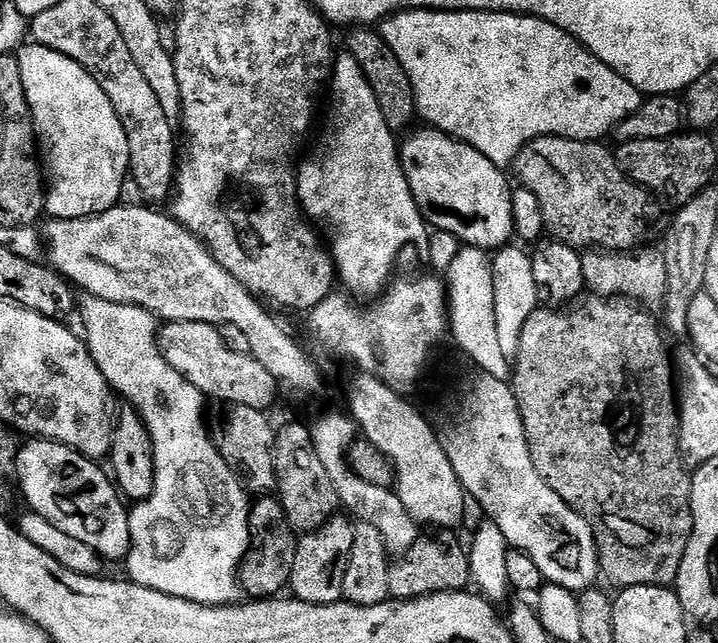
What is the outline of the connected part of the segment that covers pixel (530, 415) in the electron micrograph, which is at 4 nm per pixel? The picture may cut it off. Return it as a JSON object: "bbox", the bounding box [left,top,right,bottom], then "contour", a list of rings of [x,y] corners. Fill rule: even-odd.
{"bbox":[510,294,692,590],"contour":[[[592,294],[573,303],[567,310],[561,310],[556,306],[548,307],[552,308],[538,307],[522,327],[520,352],[510,379],[512,392],[518,402],[530,458],[534,462],[534,470],[542,474],[550,490],[554,490],[554,494],[558,494],[562,502],[569,504],[591,526],[592,536],[596,539],[596,557],[600,559],[603,579],[608,579],[616,590],[634,586],[662,588],[675,585],[688,539],[692,536],[692,477],[683,458],[680,457],[678,388],[677,385],[676,388],[672,385],[672,360],[668,357],[667,346],[664,345],[665,333],[657,317],[655,320],[652,317],[655,315],[647,307],[627,298],[605,298]]]}

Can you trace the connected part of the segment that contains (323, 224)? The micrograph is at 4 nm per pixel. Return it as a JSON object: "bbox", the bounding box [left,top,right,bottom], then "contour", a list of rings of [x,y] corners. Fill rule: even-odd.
{"bbox":[296,56,430,298],"contour":[[[352,56],[335,57],[331,92],[332,113],[324,137],[309,156],[307,153],[299,161],[296,192],[304,215],[318,225],[321,233],[328,232],[326,240],[339,283],[344,283],[353,297],[376,298],[393,279],[392,267],[400,251],[415,240],[427,241],[430,228],[414,202],[404,167],[400,165],[397,137],[386,126],[378,98],[374,98],[362,66]]]}

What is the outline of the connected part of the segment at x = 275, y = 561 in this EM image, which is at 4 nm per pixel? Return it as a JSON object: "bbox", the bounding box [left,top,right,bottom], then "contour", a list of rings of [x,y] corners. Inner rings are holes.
{"bbox":[238,494,298,598],"contour":[[[264,494],[251,501],[248,510],[248,526],[252,537],[248,552],[242,558],[238,579],[243,595],[248,598],[276,598],[289,587],[294,570],[294,550],[298,533],[290,526],[279,499],[272,494]]]}

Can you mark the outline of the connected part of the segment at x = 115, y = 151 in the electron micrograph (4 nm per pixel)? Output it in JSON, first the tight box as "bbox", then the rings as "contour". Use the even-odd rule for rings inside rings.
{"bbox":[15,42,130,220],"contour":[[[28,42],[15,53],[22,70],[32,124],[36,127],[38,152],[46,173],[46,212],[53,220],[86,220],[120,204],[119,191],[129,175],[130,149],[126,130],[106,98],[106,90],[78,62],[35,42]]]}

